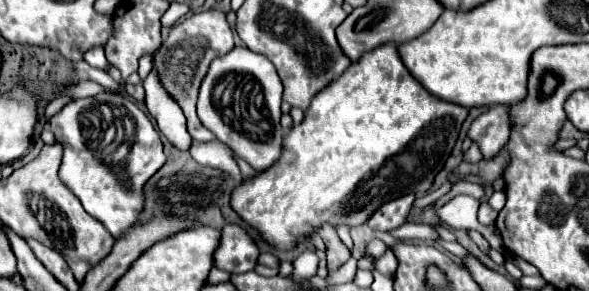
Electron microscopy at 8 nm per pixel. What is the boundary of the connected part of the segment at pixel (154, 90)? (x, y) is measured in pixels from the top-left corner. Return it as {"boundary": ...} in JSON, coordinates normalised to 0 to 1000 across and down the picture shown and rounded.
{"boundary":[[[263,237],[243,278],[243,299],[246,299],[246,361],[250,361],[253,388],[263,402],[270,450],[297,505],[321,512],[324,464],[317,457],[317,436],[314,436],[314,395],[311,395],[304,354],[297,354],[297,340],[277,299]]]}

